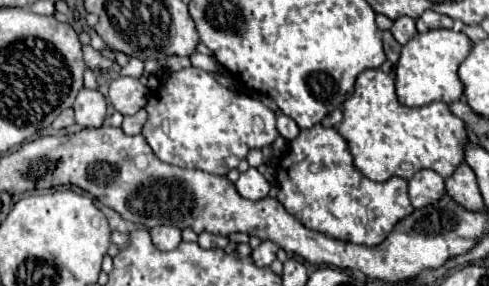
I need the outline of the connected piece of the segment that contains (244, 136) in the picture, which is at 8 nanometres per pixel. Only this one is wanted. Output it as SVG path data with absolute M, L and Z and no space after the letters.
M193 66L171 72L167 82L149 96L145 110L149 118L141 134L159 160L217 176L237 168L249 150L271 146L279 136L275 112L261 100L233 92L221 86L209 72Z

